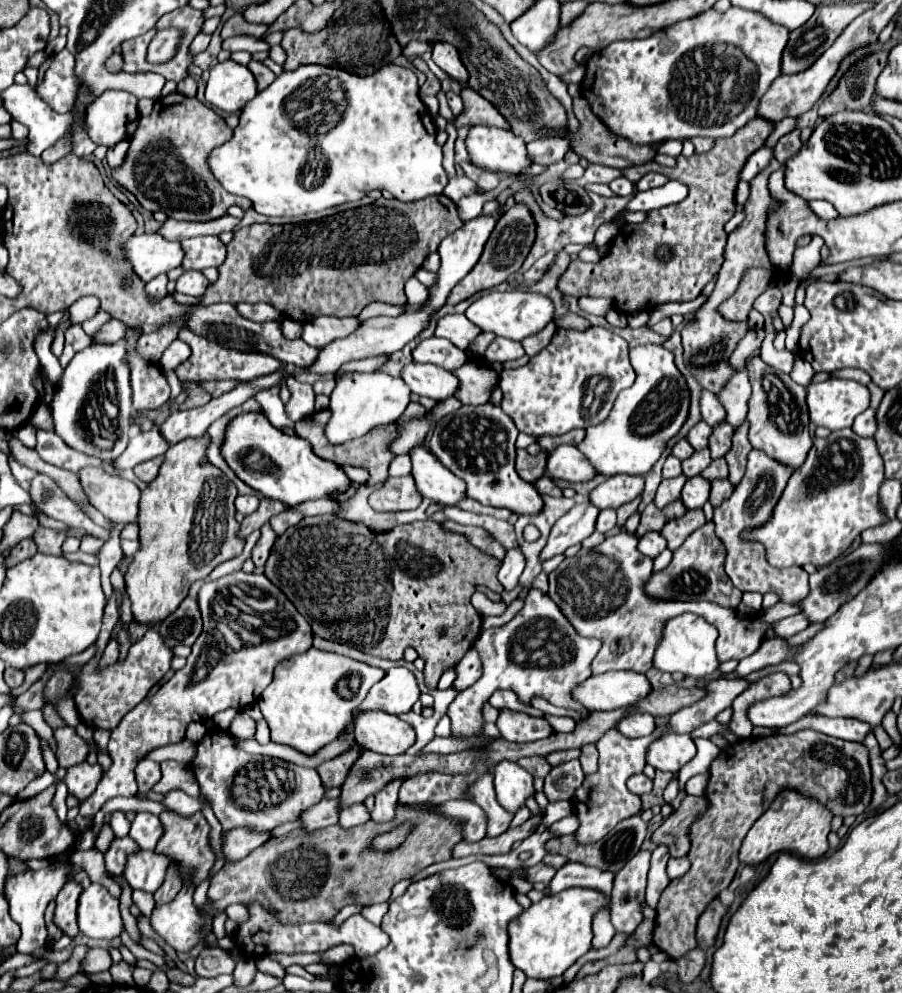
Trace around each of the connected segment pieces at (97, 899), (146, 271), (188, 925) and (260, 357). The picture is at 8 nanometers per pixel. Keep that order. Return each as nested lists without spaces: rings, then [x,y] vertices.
[[[92,883],[80,895],[78,927],[92,939],[116,939],[124,931],[124,923],[118,909],[118,899],[112,897],[102,885]]]
[[[158,233],[134,235],[124,243],[124,255],[132,265],[132,271],[144,281],[152,281],[160,273],[182,265],[184,251],[180,243],[166,241]]]
[[[186,883],[172,903],[160,905],[152,913],[152,929],[176,951],[190,951],[212,929],[212,921],[200,917],[192,901],[194,887]]]
[[[182,329],[178,333],[178,339],[190,345],[192,355],[176,369],[176,375],[180,381],[218,381],[218,379],[238,379],[238,381],[252,381],[256,377],[270,375],[278,369],[282,369],[282,363],[276,361],[272,355],[258,353],[258,351],[240,351],[240,349],[228,349],[220,343],[214,343],[206,337],[200,337],[192,333],[190,329]]]

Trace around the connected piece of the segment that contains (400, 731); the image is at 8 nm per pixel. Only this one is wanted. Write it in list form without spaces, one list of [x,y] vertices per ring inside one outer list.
[[[360,711],[354,717],[354,735],[358,745],[382,755],[400,755],[414,745],[414,729],[384,711]]]

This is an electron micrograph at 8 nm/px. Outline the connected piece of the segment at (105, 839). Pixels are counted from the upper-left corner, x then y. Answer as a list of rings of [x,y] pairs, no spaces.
[[[104,825],[104,827],[100,829],[98,841],[96,841],[96,849],[100,849],[100,853],[104,853],[104,849],[108,849],[108,845],[112,843],[112,839],[114,839],[114,833],[112,833],[112,829],[110,829],[108,825]]]

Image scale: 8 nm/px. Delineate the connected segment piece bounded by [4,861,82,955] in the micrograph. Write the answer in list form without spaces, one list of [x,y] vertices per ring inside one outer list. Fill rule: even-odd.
[[[68,861],[68,865],[60,865],[60,869],[52,869],[52,867],[46,867],[46,869],[40,869],[40,871],[24,871],[24,873],[18,873],[16,877],[6,877],[6,883],[4,883],[4,897],[8,899],[8,905],[10,905],[10,915],[12,919],[20,925],[22,929],[22,935],[16,943],[16,949],[18,953],[34,953],[38,949],[42,949],[46,945],[46,937],[48,937],[48,931],[46,931],[46,925],[44,925],[44,911],[48,907],[48,903],[58,895],[58,891],[78,873],[82,871],[82,867],[74,865],[72,861]]]

